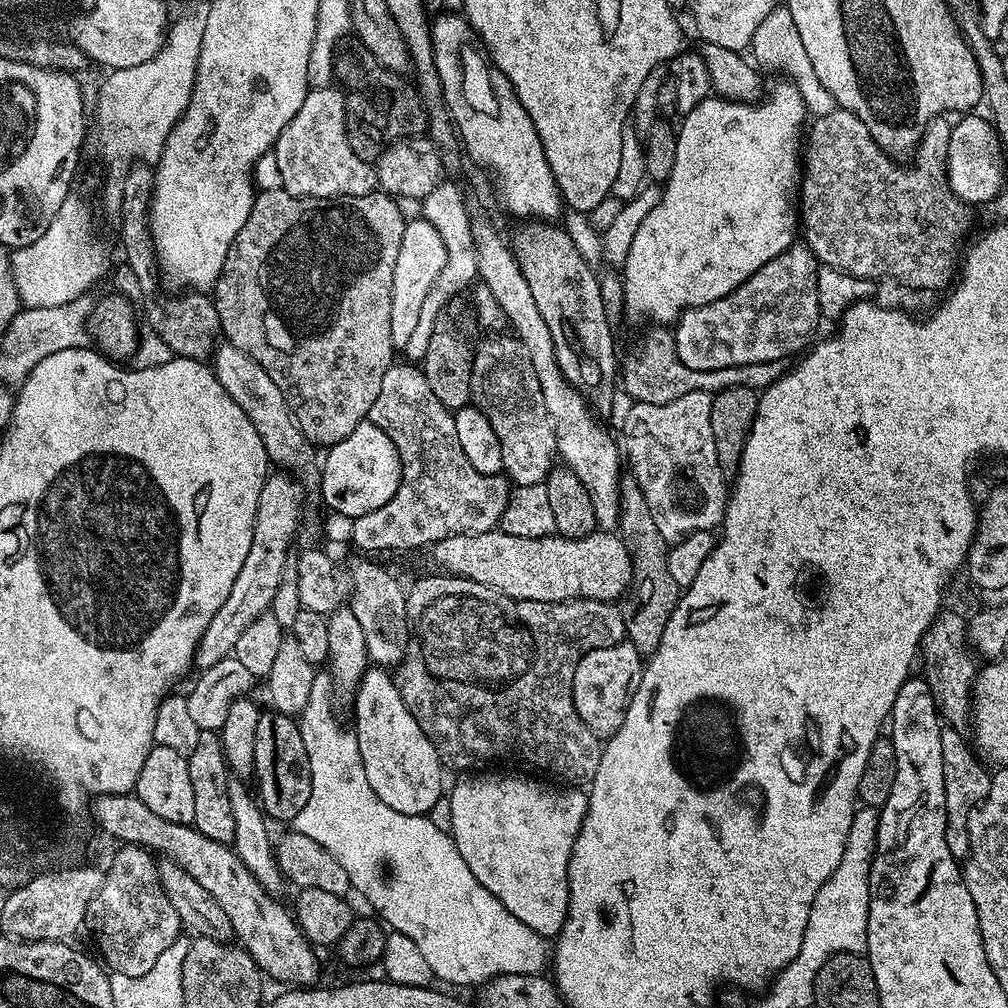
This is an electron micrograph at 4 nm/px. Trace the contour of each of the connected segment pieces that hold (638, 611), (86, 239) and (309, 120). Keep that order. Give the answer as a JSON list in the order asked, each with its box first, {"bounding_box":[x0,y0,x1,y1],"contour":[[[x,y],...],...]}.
[{"bounding_box":[618,474,682,658],"contour":[[[630,474],[620,477],[618,535],[632,556],[632,580],[619,605],[624,619],[624,635],[627,643],[638,649],[641,657],[647,658],[658,650],[658,642],[662,642],[662,630],[666,630],[666,622],[670,622],[670,614],[674,614],[674,606],[680,601],[682,590],[666,566],[669,545],[662,534],[658,534],[658,526],[650,515],[650,506],[646,506],[646,494],[642,494],[642,486],[638,486]]]},{"bounding_box":[11,194,110,308],"contour":[[[69,194],[62,202],[62,210],[54,214],[54,222],[46,226],[46,234],[30,246],[22,246],[11,253],[12,277],[24,308],[64,306],[74,298],[91,293],[92,287],[110,272],[108,248],[92,233],[92,216],[88,208]]]},{"bounding_box":[274,86,377,200],"contour":[[[316,86],[302,102],[302,110],[282,130],[274,155],[281,185],[291,196],[333,200],[335,196],[369,196],[377,191],[375,167],[358,158],[348,141],[346,110],[345,93],[339,87]]]}]

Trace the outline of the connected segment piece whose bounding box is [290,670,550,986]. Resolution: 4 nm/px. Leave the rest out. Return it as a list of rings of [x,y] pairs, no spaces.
[[[317,671],[314,683],[310,686],[310,702],[306,702],[306,706],[298,713],[302,742],[306,742],[306,758],[310,758],[312,785],[310,786],[310,798],[306,801],[306,806],[302,806],[302,810],[298,810],[296,817],[291,820],[291,827],[295,831],[306,834],[309,838],[314,838],[318,845],[325,847],[333,855],[333,858],[340,863],[340,866],[344,867],[346,874],[349,875],[351,887],[356,892],[357,890],[360,891],[368,899],[369,906],[377,912],[373,913],[391,931],[406,934],[406,938],[411,938],[417,944],[418,950],[425,956],[432,975],[437,981],[445,980],[448,984],[479,986],[502,974],[530,974],[535,976],[543,973],[550,964],[549,941],[545,937],[539,936],[534,930],[530,930],[530,926],[526,926],[526,922],[518,922],[518,918],[514,918],[514,914],[510,914],[510,910],[506,910],[506,906],[502,906],[502,902],[498,902],[498,898],[494,898],[494,894],[490,894],[490,890],[486,890],[486,886],[482,886],[482,882],[478,882],[478,878],[474,878],[474,874],[470,874],[470,866],[466,866],[466,862],[462,862],[462,854],[458,854],[458,846],[452,840],[451,835],[448,832],[438,830],[438,826],[434,826],[434,822],[428,819],[427,815],[407,816],[406,814],[398,814],[398,810],[390,810],[390,806],[386,806],[386,802],[382,802],[382,798],[378,798],[378,794],[374,794],[374,790],[370,790],[370,782],[366,782],[366,770],[362,766],[362,754],[358,750],[356,733],[349,729],[347,732],[340,725],[339,718],[336,717],[335,691],[336,682],[332,679],[331,671]]]

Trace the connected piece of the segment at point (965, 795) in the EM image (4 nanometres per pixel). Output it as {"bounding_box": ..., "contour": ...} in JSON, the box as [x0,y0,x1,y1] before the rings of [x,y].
{"bounding_box":[941,727,992,862],"contour":[[[941,727],[942,734],[942,778],[946,786],[946,846],[950,846],[950,854],[958,862],[968,858],[970,850],[970,814],[976,809],[977,804],[986,798],[992,785],[992,776],[980,763],[981,757],[974,751],[973,745],[964,741],[964,736],[959,727]]]}

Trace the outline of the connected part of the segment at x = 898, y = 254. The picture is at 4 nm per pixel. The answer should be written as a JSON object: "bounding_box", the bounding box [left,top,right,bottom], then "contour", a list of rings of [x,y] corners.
{"bounding_box":[798,106,970,288],"contour":[[[836,106],[832,112],[811,121],[802,152],[798,212],[802,217],[803,241],[823,267],[837,268],[873,282],[889,276],[912,288],[940,288],[951,276],[953,279],[962,248],[960,239],[968,228],[970,208],[948,186],[946,165],[952,125],[953,121],[947,115],[934,117],[924,127],[924,136],[916,147],[914,159],[905,166],[880,148],[870,130],[866,130],[862,118],[844,108]]]}

